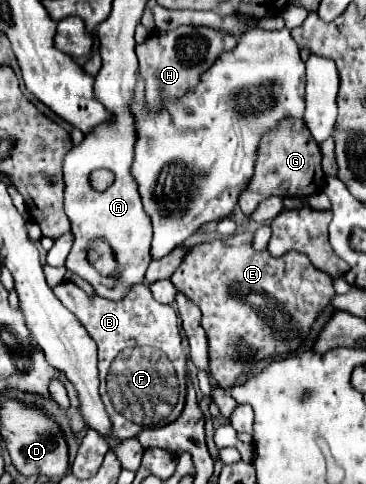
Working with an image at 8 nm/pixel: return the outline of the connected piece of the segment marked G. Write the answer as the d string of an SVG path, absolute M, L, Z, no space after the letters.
M285 117L279 121L277 129L267 131L261 135L261 143L257 149L257 163L253 179L249 181L249 187L241 191L239 207L245 215L251 215L255 207L271 197L309 197L311 193L321 193L325 187L325 175L321 171L321 151L315 139L309 135L309 129L305 127L303 119Z

